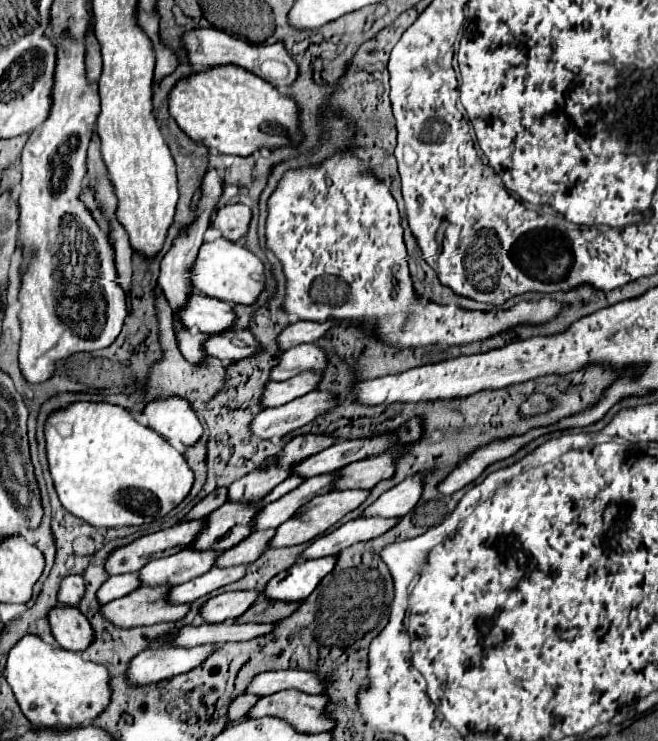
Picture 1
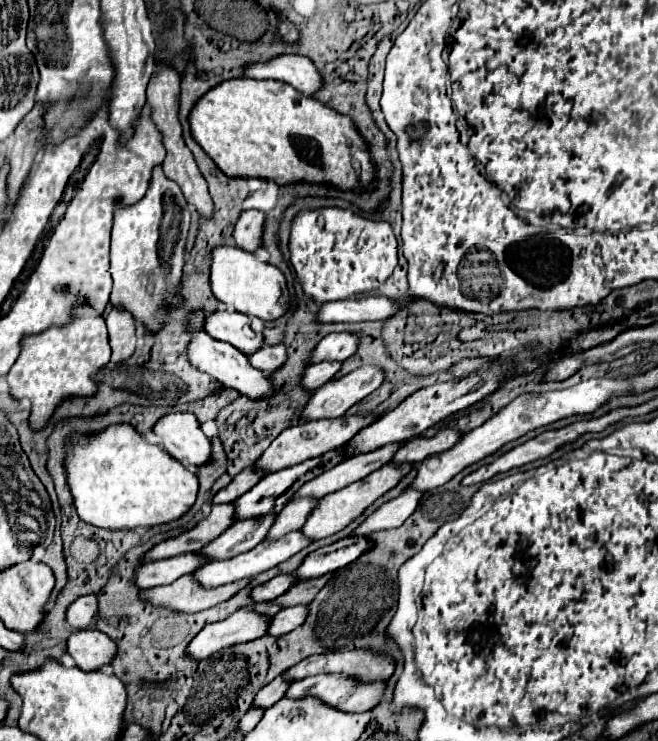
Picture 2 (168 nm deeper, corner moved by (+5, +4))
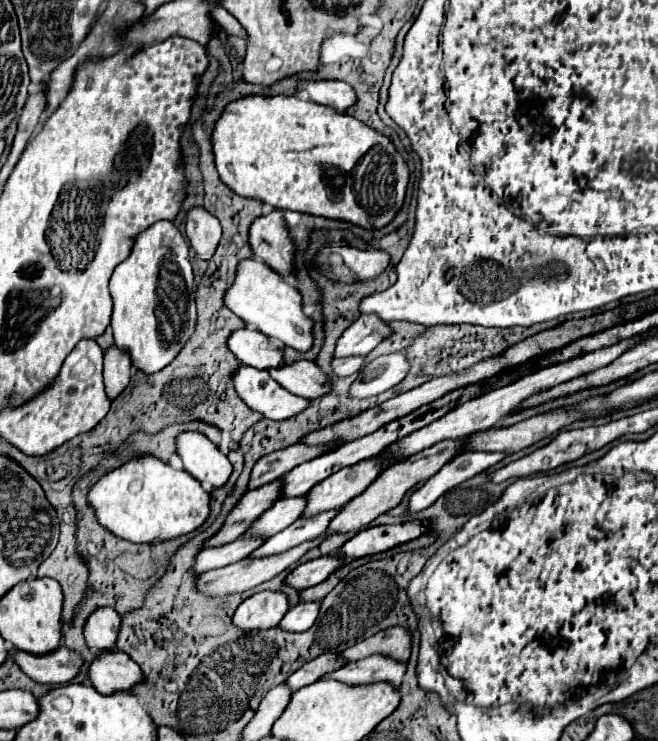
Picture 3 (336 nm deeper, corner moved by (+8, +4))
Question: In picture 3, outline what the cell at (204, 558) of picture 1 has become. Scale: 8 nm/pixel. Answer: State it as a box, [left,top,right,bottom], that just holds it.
[246,495,306,537]

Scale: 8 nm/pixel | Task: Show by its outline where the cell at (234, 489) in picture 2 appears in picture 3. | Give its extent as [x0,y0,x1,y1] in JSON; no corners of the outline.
[250,443,328,489]

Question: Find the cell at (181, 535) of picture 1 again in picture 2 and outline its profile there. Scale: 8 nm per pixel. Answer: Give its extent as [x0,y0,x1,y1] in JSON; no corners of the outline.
[143,503,235,561]

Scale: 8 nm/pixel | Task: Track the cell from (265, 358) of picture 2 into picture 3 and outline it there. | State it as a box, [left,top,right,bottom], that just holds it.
[270,361,332,399]

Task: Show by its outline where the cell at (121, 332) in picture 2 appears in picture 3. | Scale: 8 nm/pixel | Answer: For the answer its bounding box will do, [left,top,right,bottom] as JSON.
[104,347,130,399]

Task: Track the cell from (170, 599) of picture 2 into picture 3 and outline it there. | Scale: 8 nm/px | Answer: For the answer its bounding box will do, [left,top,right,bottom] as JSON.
[198,531,332,595]

